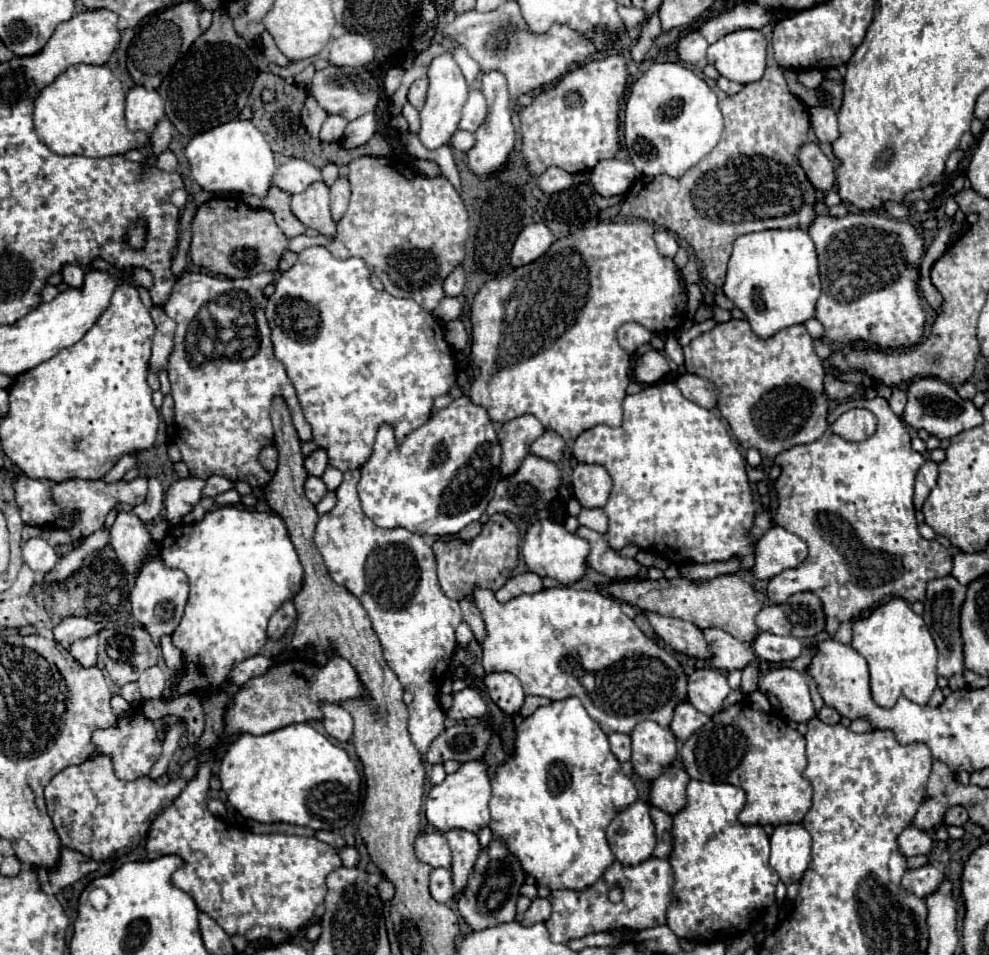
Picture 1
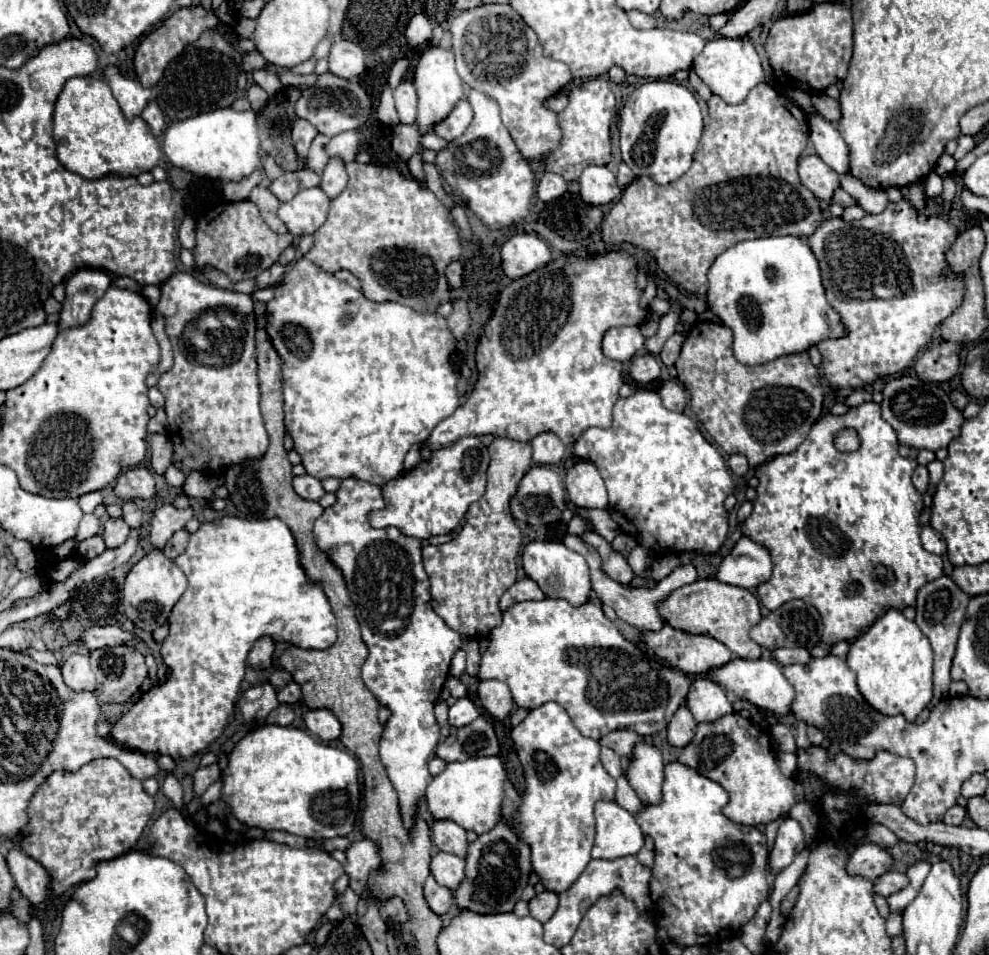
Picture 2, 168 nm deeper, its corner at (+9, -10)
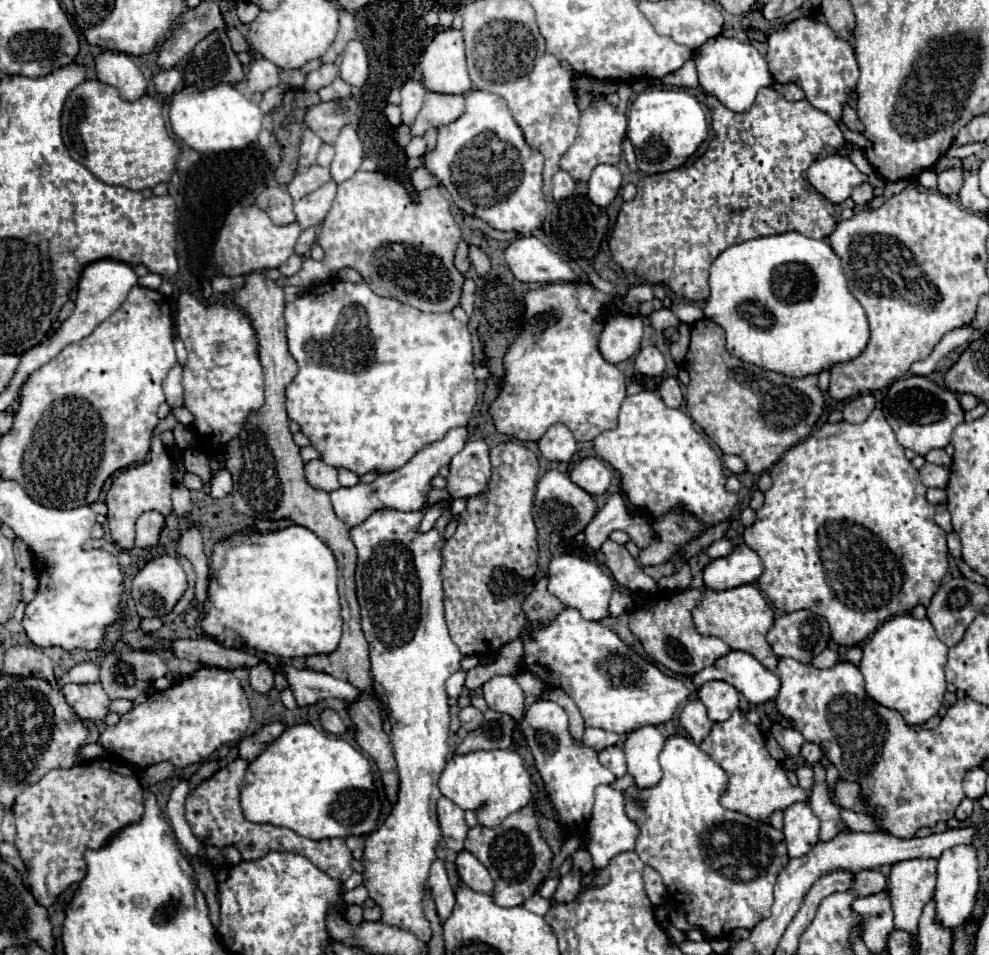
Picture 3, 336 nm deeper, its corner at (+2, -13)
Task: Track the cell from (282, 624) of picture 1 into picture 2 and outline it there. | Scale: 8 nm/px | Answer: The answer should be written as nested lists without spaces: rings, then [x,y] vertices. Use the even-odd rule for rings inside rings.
[[[261,637],[261,639],[253,645],[247,661],[249,661],[249,665],[255,667],[255,669],[267,669],[267,667],[271,665],[273,651],[275,651],[275,641],[273,641],[273,637]]]

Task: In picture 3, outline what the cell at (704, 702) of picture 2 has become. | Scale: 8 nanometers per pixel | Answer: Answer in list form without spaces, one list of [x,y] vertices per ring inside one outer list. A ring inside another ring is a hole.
[[[712,680],[698,690],[698,698],[704,702],[710,720],[724,722],[738,708],[740,694],[732,684],[724,680]]]

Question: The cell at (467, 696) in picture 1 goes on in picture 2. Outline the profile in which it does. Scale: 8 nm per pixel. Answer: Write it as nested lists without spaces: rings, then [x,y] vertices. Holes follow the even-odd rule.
[[[467,697],[457,699],[449,707],[449,725],[451,727],[465,727],[465,725],[473,723],[477,717],[479,717],[479,713],[477,713],[475,705]]]

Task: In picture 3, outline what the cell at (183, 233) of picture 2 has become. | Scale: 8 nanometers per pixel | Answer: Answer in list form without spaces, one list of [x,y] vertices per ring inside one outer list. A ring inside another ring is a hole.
[[[358,170],[356,176],[344,180],[344,184],[338,184],[336,200],[320,226],[318,244],[324,248],[324,260],[316,262],[312,258],[306,258],[302,264],[302,270],[296,276],[280,280],[282,286],[304,286],[312,288],[322,284],[330,278],[332,272],[338,272],[342,268],[354,268],[362,274],[364,282],[378,294],[396,298],[404,304],[410,304],[422,312],[450,312],[460,302],[460,292],[464,284],[462,272],[454,266],[454,250],[462,236],[462,230],[454,216],[450,214],[450,202],[444,196],[442,188],[434,186],[424,192],[420,192],[420,202],[414,202],[402,184],[398,184],[392,178],[386,178],[380,172],[362,172]]]

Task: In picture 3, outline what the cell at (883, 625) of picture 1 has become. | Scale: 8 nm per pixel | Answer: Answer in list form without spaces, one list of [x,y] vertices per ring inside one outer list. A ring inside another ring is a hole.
[[[910,614],[894,616],[884,622],[866,644],[862,644],[862,650],[860,672],[866,682],[866,692],[878,704],[898,710],[910,726],[924,724],[938,714],[946,694],[944,662],[948,646],[936,636],[928,618],[918,620]]]

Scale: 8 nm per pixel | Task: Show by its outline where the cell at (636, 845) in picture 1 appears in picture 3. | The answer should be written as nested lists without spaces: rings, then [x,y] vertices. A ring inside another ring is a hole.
[[[600,784],[596,788],[596,802],[594,802],[594,810],[592,810],[592,818],[588,822],[588,834],[586,834],[586,850],[592,856],[594,868],[604,868],[614,856],[634,850],[636,836],[638,836],[638,826],[624,812],[622,792],[614,790],[608,784]]]

